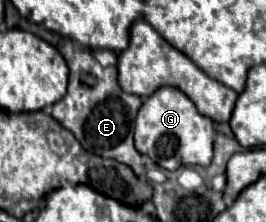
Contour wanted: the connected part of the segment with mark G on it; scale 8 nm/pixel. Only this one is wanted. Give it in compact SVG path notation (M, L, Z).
M159 87L149 95L135 119L135 147L159 167L173 171L181 165L209 165L213 157L213 121L201 115L193 101L177 87Z

